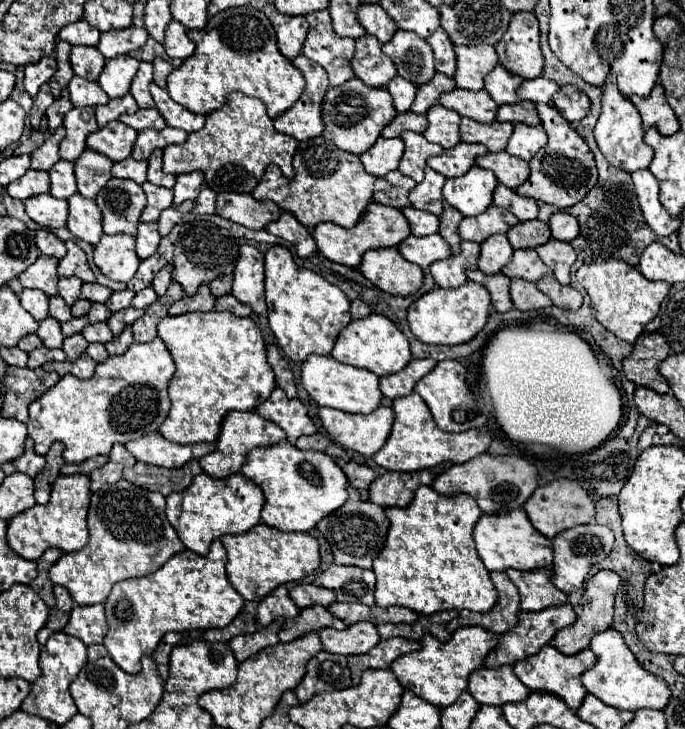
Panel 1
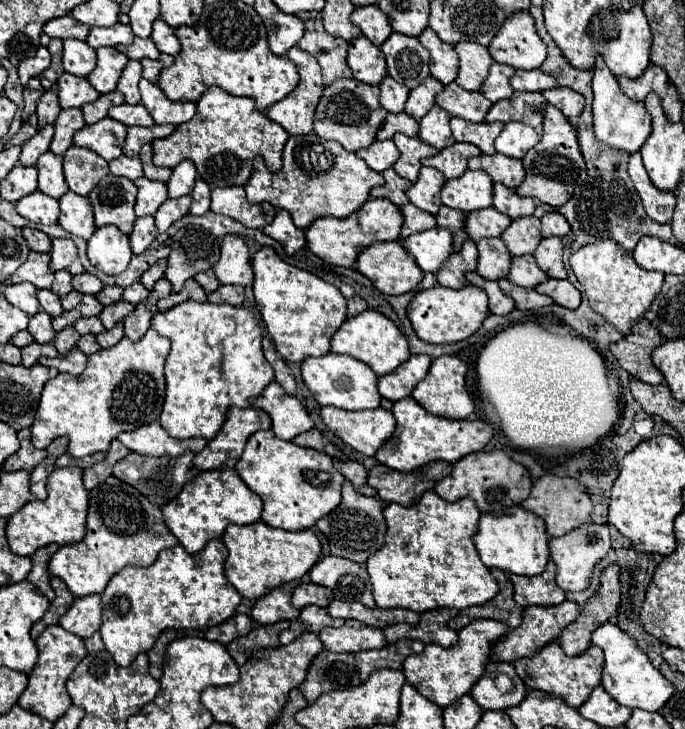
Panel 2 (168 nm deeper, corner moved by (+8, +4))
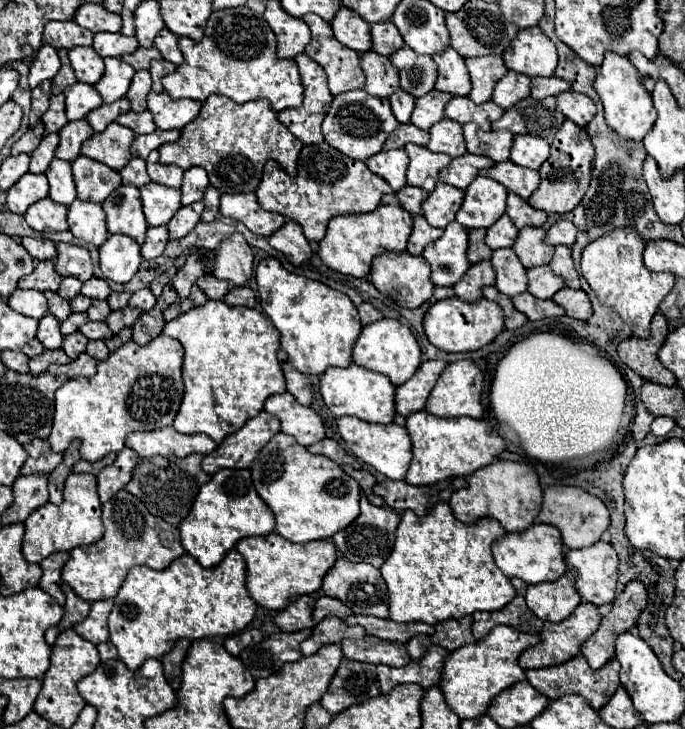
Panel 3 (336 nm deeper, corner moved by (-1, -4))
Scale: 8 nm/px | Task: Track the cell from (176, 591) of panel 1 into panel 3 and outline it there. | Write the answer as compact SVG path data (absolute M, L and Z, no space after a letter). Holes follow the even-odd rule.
M230 550L228 556L214 568L202 568L190 554L174 560L166 570L152 570L148 566L134 566L114 598L110 614L110 642L118 648L120 660L130 668L138 670L148 658L162 658L168 654L176 640L200 640L214 636L230 636L242 632L254 618L256 602L246 590L246 562L238 550Z

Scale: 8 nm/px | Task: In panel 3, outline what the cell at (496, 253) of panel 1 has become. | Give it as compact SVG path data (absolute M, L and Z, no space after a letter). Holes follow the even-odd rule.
M500 248L494 250L490 258L494 272L496 272L496 288L506 294L506 296L516 296L526 292L528 288L528 278L526 278L526 268L518 260L512 248Z

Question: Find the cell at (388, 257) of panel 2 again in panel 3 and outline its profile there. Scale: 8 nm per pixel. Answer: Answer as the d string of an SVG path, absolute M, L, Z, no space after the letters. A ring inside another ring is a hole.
M408 252L404 254L382 254L372 262L372 272L370 272L370 282L376 286L378 292L386 296L394 296L394 300L404 306L404 308L418 308L426 300L430 300L434 292L434 284L430 280L430 264L422 256L412 256Z

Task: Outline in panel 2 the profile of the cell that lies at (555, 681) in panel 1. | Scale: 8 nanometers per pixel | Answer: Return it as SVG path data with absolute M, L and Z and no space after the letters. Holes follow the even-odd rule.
M551 642L549 646L533 654L533 658L521 658L513 662L513 666L527 688L549 692L553 696L563 698L563 702L567 702L571 708L579 708L589 698L591 690L601 682L603 654L601 654L601 648L589 646L581 656L567 656L557 642Z

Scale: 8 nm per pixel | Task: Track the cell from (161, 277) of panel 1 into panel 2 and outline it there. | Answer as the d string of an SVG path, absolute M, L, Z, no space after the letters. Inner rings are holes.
M153 266L153 268L149 268L149 270L141 276L141 284L143 284L147 290L153 290L153 284L163 276L163 270L165 270L163 266L157 266L157 268Z

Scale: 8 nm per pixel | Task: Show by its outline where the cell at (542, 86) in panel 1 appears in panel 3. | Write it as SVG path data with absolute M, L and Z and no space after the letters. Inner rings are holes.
M548 76L548 78L532 78L532 96L542 100L546 96L558 96L560 92L568 92L570 82L558 78L558 76Z

